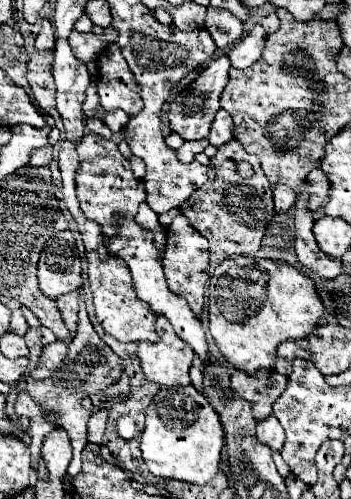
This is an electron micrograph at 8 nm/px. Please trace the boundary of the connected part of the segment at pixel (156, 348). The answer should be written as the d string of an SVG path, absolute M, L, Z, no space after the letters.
M158 317L154 323L154 329L160 337L158 343L138 343L138 359L140 367L146 375L148 381L154 381L158 385L166 387L178 387L178 385L188 385L188 369L192 365L194 353L182 339L174 335L174 329L166 319Z

